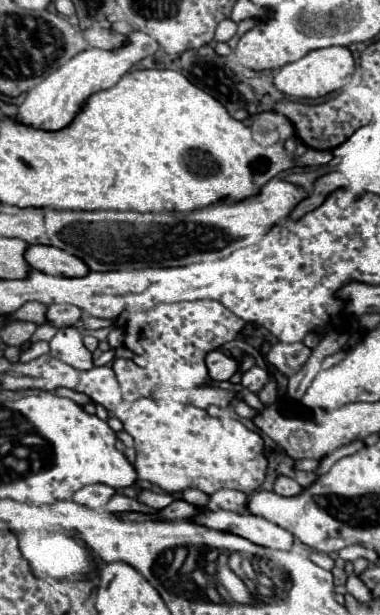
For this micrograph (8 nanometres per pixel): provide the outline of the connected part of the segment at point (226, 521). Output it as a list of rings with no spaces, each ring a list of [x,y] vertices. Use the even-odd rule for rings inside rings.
[[[211,511],[205,515],[197,515],[193,521],[209,529],[245,537],[251,543],[269,549],[291,549],[295,545],[295,537],[289,531],[245,511]]]

